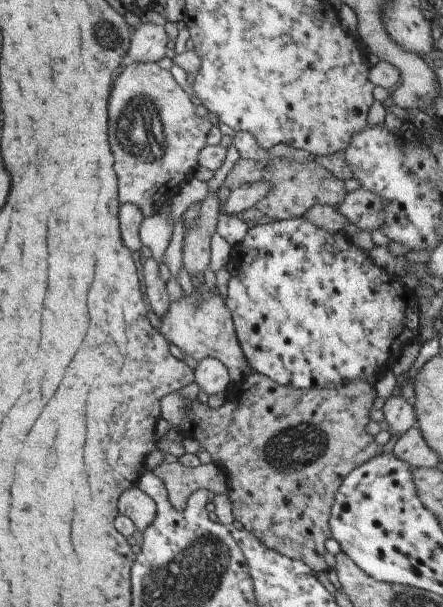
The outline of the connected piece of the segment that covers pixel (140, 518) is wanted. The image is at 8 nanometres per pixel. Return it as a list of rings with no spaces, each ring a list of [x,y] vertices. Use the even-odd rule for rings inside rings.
[[[138,486],[125,490],[119,498],[119,512],[129,516],[135,522],[135,530],[143,532],[157,514],[157,506],[154,500],[149,498]]]

